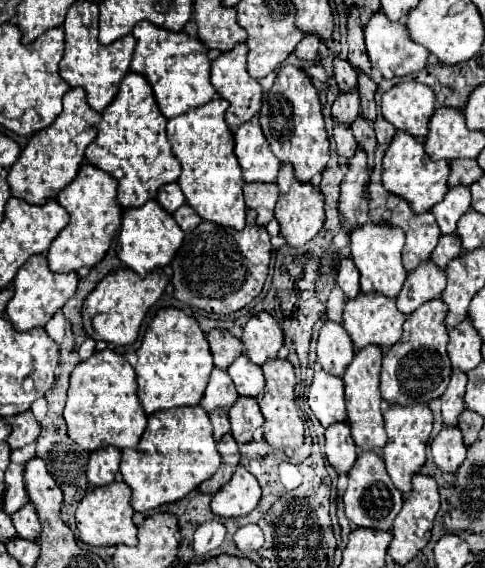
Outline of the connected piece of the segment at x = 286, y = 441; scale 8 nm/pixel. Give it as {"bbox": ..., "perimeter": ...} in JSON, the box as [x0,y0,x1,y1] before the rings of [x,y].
{"bbox":[260,358,304,450],"perimeter":[[[274,358],[266,360],[262,364],[266,386],[264,386],[264,398],[260,400],[260,410],[264,414],[264,438],[274,450],[284,450],[292,448],[296,450],[304,442],[304,424],[298,416],[296,402],[294,402],[294,366],[290,364],[288,358]]]}

